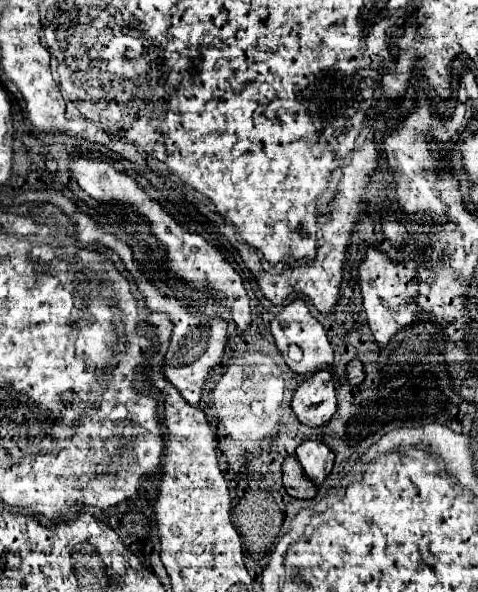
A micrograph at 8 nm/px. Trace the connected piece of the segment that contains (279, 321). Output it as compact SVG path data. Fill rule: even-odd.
M293 300L289 306L283 308L283 312L279 312L273 322L271 322L271 334L275 338L275 344L277 344L277 350L281 352L281 356L285 358L287 366L295 372L295 374L301 374L301 376L309 376L309 374L315 374L319 370L327 370L327 372L333 372L335 370L335 356L333 356L333 346L329 344L327 340L327 334L323 330L323 326L311 316L311 312L307 310L307 304L303 300ZM295 344L303 350L303 360L301 362L295 362L287 356L287 350L289 346Z

